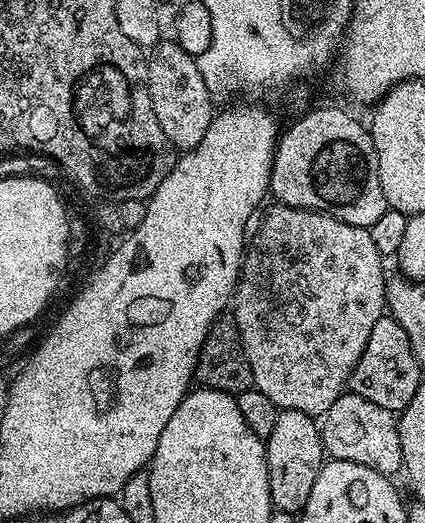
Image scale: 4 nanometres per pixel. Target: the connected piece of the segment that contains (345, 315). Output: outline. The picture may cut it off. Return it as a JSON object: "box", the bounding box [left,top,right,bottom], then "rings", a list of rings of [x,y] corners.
{"box":[232,204,388,419],"rings":[[[271,204],[271,209],[267,211],[266,218],[262,222],[259,220],[258,234],[253,234],[248,248],[242,258],[242,272],[238,279],[238,284],[234,290],[232,298],[232,319],[240,331],[240,343],[244,343],[244,355],[248,359],[248,367],[252,371],[254,380],[253,388],[264,391],[272,403],[276,403],[279,411],[304,411],[304,415],[318,419],[322,414],[340,399],[343,393],[347,392],[350,376],[360,363],[360,355],[364,355],[364,347],[368,347],[368,335],[372,335],[372,327],[387,312],[386,308],[386,283],[388,273],[382,270],[384,259],[380,251],[376,251],[376,243],[372,243],[372,235],[369,229],[352,227],[340,219],[336,219],[327,213],[317,213],[314,209],[297,209],[287,205]]]}

